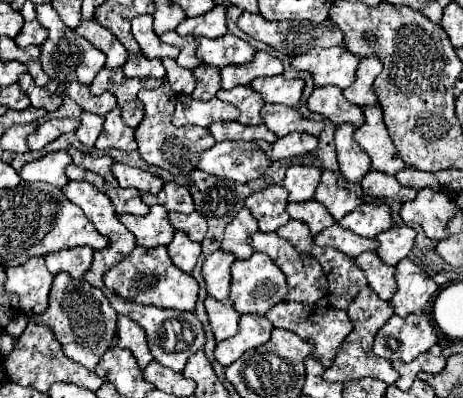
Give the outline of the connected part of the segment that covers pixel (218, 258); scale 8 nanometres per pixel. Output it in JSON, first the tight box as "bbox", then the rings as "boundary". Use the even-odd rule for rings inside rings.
{"bbox":[201,249,235,299],"boundary":[[[221,249],[211,253],[201,269],[201,275],[207,285],[207,293],[213,299],[227,299],[229,297],[229,283],[231,283],[231,273],[229,267],[233,265],[235,257],[231,253],[223,253]]]}

